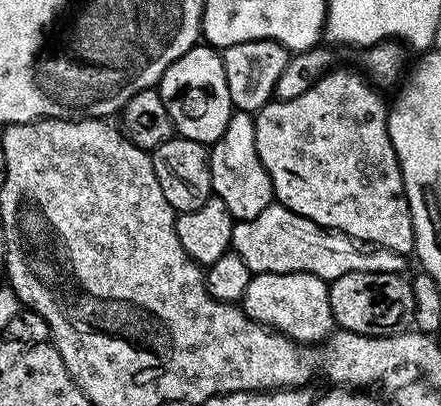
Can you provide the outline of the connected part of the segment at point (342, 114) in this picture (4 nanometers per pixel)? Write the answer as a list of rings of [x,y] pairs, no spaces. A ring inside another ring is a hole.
[[[335,67],[324,73],[319,80],[314,81],[309,87],[309,91],[305,91],[305,95],[297,95],[297,99],[289,99],[288,101],[272,99],[266,105],[262,105],[254,114],[255,130],[257,131],[257,155],[261,155],[261,163],[269,175],[273,197],[278,204],[313,223],[317,223],[322,229],[333,229],[337,233],[355,238],[360,243],[407,255],[415,248],[413,219],[410,217],[410,207],[406,199],[405,183],[402,181],[402,171],[398,163],[397,152],[394,151],[387,130],[389,105],[387,101],[383,102],[384,94],[372,85],[362,72],[359,73],[354,73],[351,69]]]

